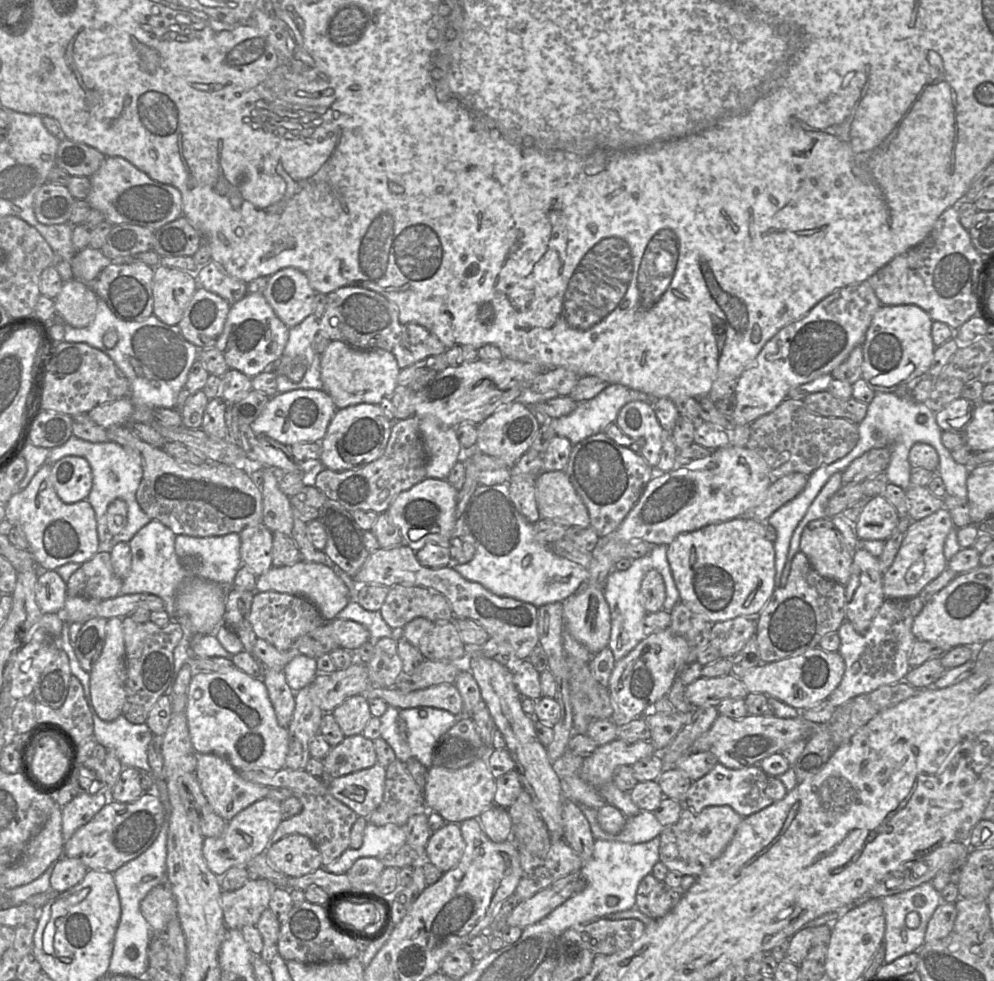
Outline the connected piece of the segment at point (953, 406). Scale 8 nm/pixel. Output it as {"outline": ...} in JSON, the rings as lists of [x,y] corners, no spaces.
{"outline":[[[960,397],[936,412],[936,421],[942,431],[966,431],[977,408],[978,401]]]}

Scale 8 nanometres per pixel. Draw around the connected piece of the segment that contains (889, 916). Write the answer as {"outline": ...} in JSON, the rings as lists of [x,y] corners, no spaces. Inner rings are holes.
{"outline":[[[931,882],[923,883],[912,889],[884,896],[880,899],[885,915],[885,964],[891,963],[897,958],[906,954],[918,951],[925,943],[924,937],[926,928],[931,916],[941,903],[940,893],[933,887]],[[916,912],[920,916],[920,924],[916,928],[908,928],[906,925],[906,915]]]}

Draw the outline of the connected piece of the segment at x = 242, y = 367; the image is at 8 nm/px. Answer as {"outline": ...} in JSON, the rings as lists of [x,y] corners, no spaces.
{"outline":[[[247,293],[231,305],[215,348],[223,354],[230,369],[251,378],[269,369],[280,359],[288,337],[289,328],[276,316],[264,296]]]}

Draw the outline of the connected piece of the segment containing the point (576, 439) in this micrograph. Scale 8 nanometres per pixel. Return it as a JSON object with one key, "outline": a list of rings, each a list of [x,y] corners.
{"outline":[[[609,384],[596,397],[578,403],[576,409],[570,414],[548,419],[548,421],[556,435],[567,438],[575,445],[592,435],[604,432],[609,425],[615,423],[620,409],[631,401],[645,401],[652,402],[653,404],[654,399],[644,392],[628,388],[621,384]]]}

